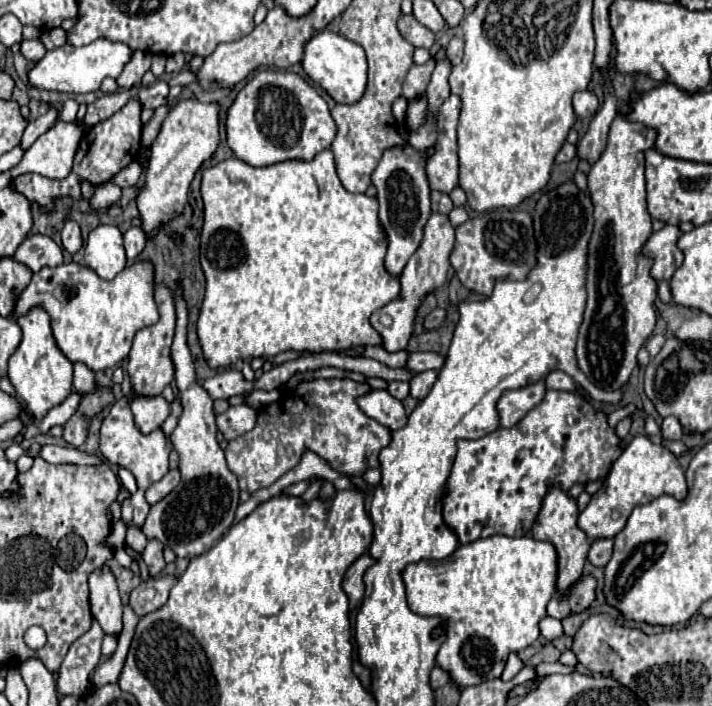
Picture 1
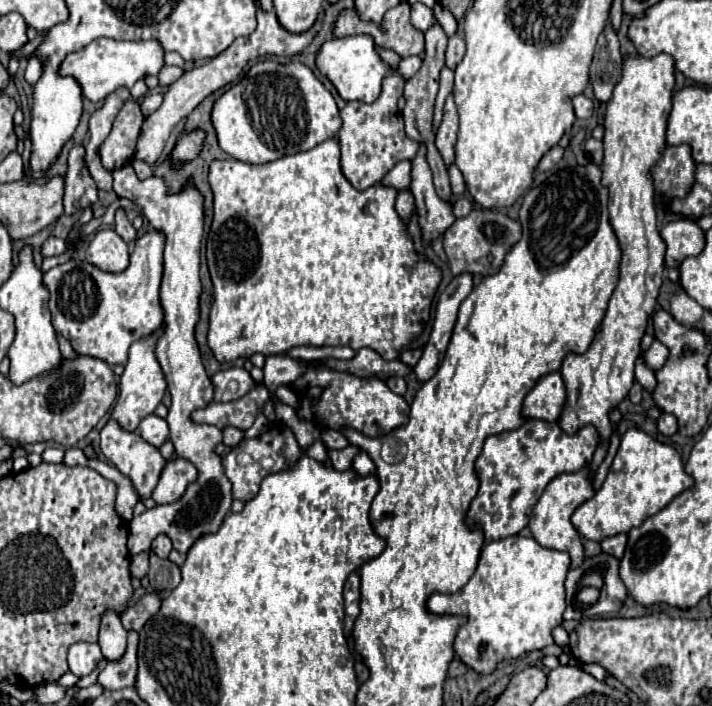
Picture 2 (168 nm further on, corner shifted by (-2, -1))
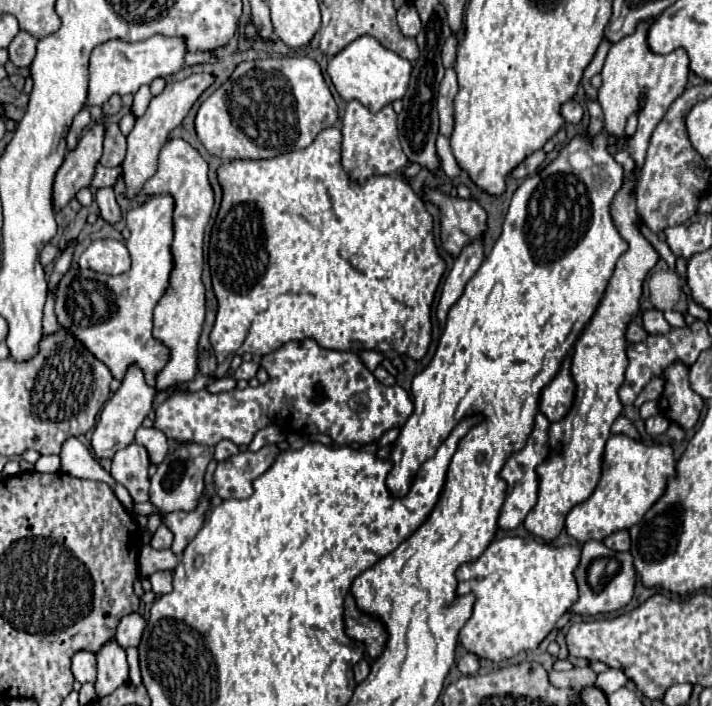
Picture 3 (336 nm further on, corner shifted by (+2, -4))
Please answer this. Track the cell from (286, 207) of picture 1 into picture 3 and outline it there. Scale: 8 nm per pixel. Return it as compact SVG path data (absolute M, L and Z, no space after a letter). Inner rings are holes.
M329 127L317 135L313 145L307 149L283 153L273 159L239 159L223 163L217 169L217 179L223 189L223 201L211 231L209 241L209 267L211 267L211 279L213 279L213 291L219 301L217 319L213 325L213 331L209 335L215 357L217 357L217 369L215 377L223 377L231 365L233 355L253 353L253 355L267 355L277 351L281 345L289 341L301 341L301 339L315 339L325 349L337 349L337 351L361 351L371 349L379 351L383 355L387 353L399 353L409 355L413 359L421 359L431 343L431 303L435 297L435 291L439 287L441 275L445 271L445 263L437 253L435 241L433 241L433 219L427 213L421 197L415 195L415 191L409 187L407 181L393 177L393 175L381 175L371 177L363 187L359 187L355 181L349 179L349 175L341 167L341 131L339 127Z

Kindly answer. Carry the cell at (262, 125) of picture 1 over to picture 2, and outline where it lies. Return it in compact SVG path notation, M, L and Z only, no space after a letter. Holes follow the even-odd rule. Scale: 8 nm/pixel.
M259 60L249 68L247 76L241 82L225 90L213 104L211 122L219 138L219 148L229 156L233 156L235 160L249 164L265 164L287 154L311 150L317 144L337 136L337 132L341 130L341 116L335 98L323 86L323 82L313 74L313 70L303 62L281 64L275 60Z

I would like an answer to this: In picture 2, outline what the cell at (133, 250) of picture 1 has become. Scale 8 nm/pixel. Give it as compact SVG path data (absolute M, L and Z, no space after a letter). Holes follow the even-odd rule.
M119 208L119 210L115 212L115 232L117 232L125 242L133 242L133 240L137 238L137 232L135 232L133 224L127 220L123 208Z

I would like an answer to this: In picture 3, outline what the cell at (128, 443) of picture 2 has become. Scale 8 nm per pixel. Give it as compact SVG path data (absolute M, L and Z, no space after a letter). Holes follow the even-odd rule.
M131 443L117 451L111 459L111 475L115 481L125 485L135 503L149 501L149 455L147 449Z

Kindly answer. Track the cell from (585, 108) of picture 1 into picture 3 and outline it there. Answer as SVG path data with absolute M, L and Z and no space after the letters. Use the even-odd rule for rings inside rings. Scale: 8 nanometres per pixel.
M567 101L563 107L561 107L561 115L565 117L565 121L567 123L579 123L581 119L583 119L583 113L585 113L585 109L577 103L577 101Z

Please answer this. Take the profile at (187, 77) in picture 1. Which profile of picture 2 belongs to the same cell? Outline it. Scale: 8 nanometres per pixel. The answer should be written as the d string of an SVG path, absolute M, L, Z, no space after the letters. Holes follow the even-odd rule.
M149 93L140 104L142 113L145 117L152 114L163 102L163 93Z

